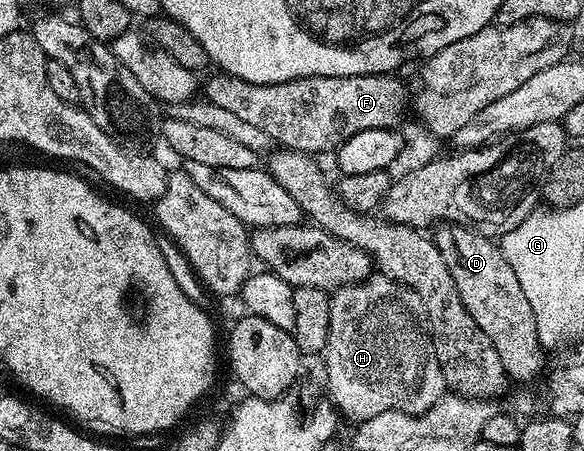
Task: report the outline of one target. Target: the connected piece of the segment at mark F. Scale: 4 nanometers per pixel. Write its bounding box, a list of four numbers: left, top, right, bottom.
[204,72,408,156]

